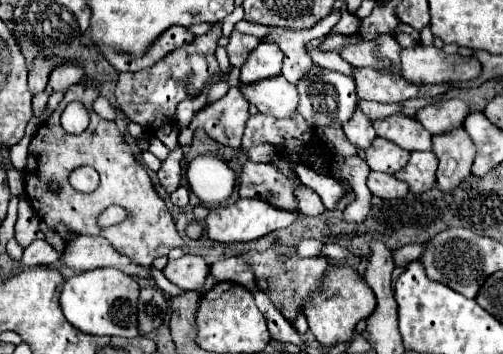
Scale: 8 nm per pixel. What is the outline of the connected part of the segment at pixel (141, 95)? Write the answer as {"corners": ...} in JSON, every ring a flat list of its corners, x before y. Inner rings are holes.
{"corners":[[215,24,207,34,193,38,189,46,177,48,173,54,167,54,161,62,157,62,157,66,151,66,149,70,131,72,131,74,121,72,115,88,119,110,125,116,129,116,131,122,147,126,149,130,157,130,159,126,171,122,177,104,189,98,189,94,185,92,185,86,193,84,197,92,201,92,209,76,213,76,219,70,219,64,215,58,219,36,221,36,221,24]]}

